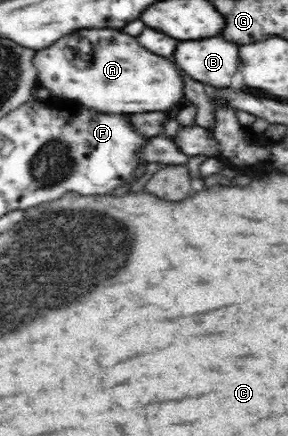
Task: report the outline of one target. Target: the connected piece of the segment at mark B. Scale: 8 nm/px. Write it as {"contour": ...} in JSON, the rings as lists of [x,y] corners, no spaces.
{"contour":[[[221,36],[181,40],[175,58],[191,78],[201,80],[209,89],[228,88],[240,60],[239,48]]]}

